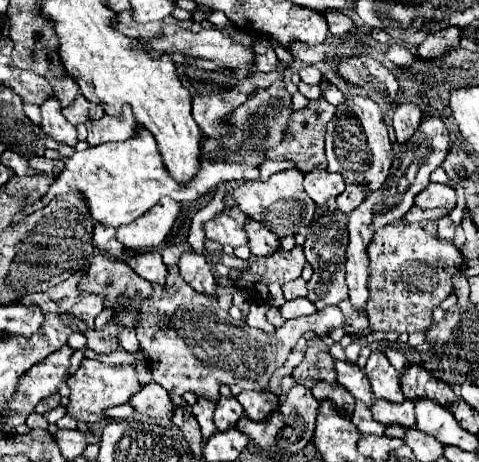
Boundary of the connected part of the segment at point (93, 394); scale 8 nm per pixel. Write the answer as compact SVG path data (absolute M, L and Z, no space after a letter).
M84 358L80 370L68 378L68 388L70 388L70 402L66 406L66 414L72 416L78 422L86 424L98 424L98 422L112 422L110 416L106 416L106 410L112 406L126 404L136 392L140 392L138 376L134 372L132 364L124 366L108 366L98 360Z

